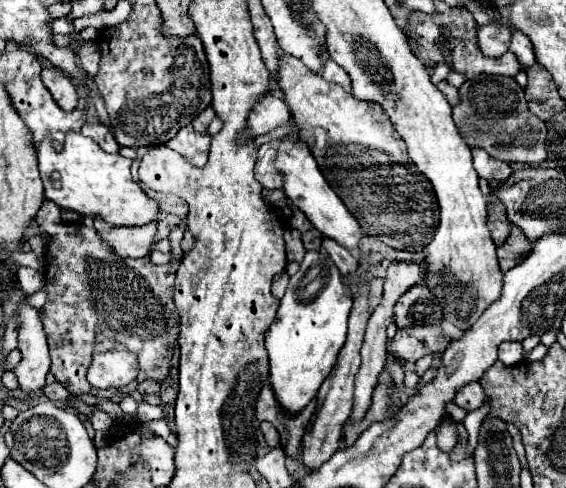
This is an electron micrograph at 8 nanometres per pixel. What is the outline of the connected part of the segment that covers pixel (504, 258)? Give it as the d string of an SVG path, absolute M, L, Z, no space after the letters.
M511 225L511 235L497 249L501 271L509 271L511 267L515 267L523 259L527 259L527 255L531 253L531 247L533 247L533 243L523 235L523 231L519 231L515 225Z

